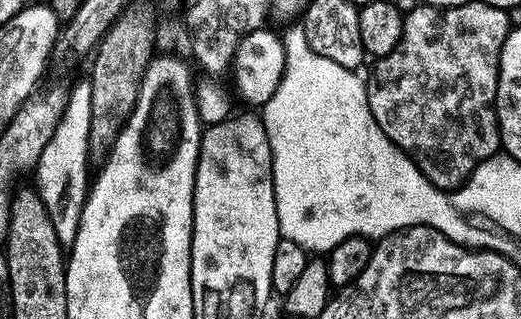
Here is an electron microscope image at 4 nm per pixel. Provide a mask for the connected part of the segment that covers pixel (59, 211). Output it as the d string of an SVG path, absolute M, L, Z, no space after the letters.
M82 79L82 82L71 93L68 93L65 103L60 123L56 127L52 139L48 139L48 147L44 147L38 160L36 188L40 197L44 199L44 207L48 207L48 215L56 227L59 241L72 243L76 239L76 231L80 227L80 215L86 202L88 182L92 177L92 173L86 170L90 165L90 157L92 158L90 147L92 87L89 80Z

